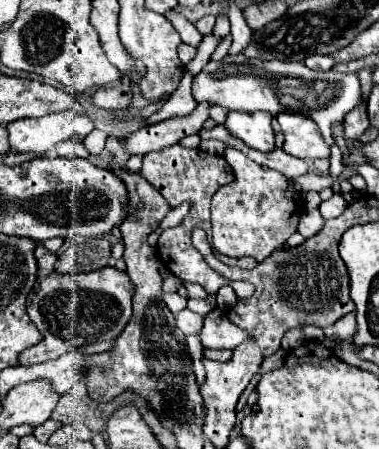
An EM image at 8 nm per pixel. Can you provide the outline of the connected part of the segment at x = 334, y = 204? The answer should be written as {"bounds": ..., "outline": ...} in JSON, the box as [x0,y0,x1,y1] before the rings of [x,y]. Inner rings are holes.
{"bounds":[319,193,347,219],"outline":[[[340,193],[333,194],[329,200],[320,204],[319,211],[324,219],[332,219],[340,216],[347,205]]]}

